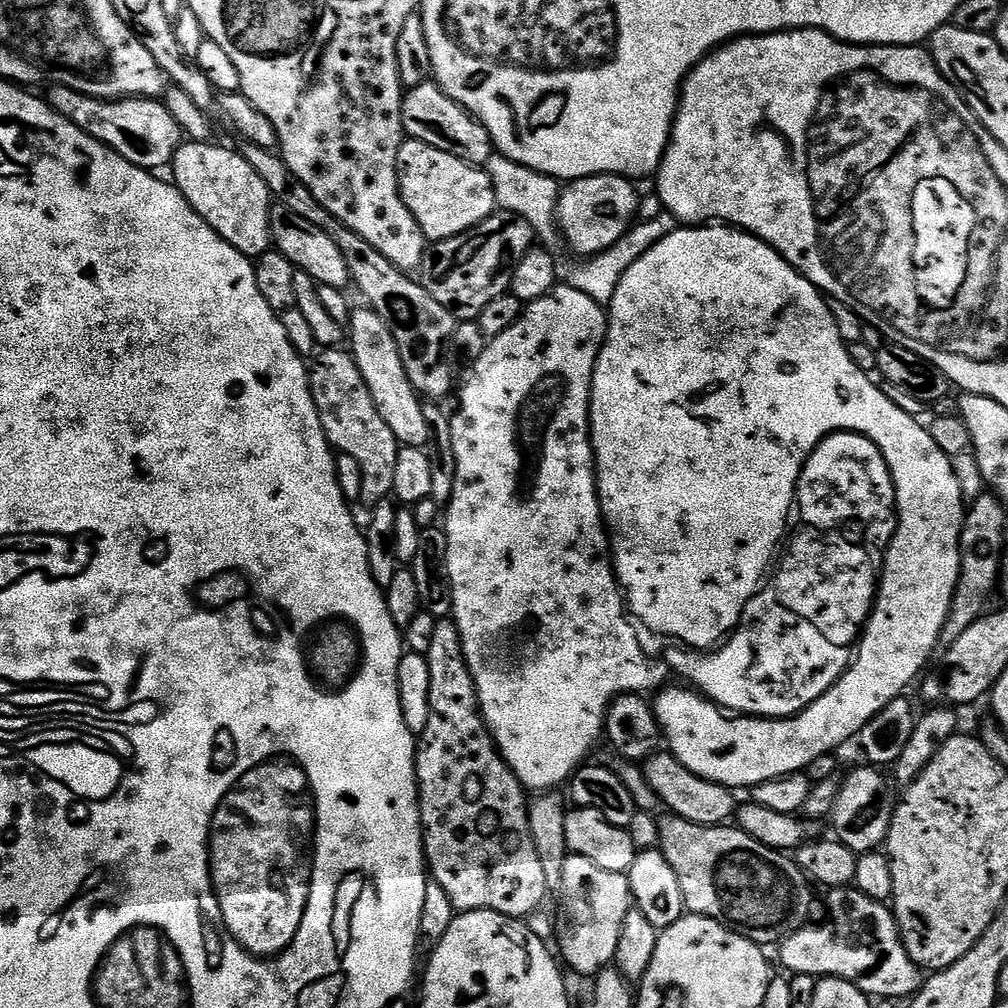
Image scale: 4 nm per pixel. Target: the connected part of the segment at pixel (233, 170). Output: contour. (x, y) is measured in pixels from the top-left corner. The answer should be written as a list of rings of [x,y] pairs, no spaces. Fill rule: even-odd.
[[[184,142],[177,150],[170,165],[171,183],[186,198],[186,202],[211,228],[222,237],[234,250],[238,250],[249,258],[259,258],[273,247],[270,214],[274,207],[272,196],[268,193],[266,182],[258,178],[258,170],[246,162],[239,152],[231,152],[228,148],[219,148],[216,142]]]

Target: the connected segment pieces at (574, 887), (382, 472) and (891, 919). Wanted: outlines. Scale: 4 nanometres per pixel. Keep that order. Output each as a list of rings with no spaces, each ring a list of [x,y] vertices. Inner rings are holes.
[[[568,854],[562,866],[562,886],[558,893],[560,918],[555,921],[556,940],[560,944],[559,955],[563,963],[581,972],[587,978],[609,967],[616,959],[618,934],[622,934],[622,922],[634,906],[627,875],[614,870],[602,870],[590,858]]]
[[[329,348],[321,351],[314,363],[310,368],[310,383],[322,430],[337,453],[358,458],[358,466],[362,466],[360,500],[375,506],[392,496],[394,466],[402,445],[394,438],[394,430],[386,426],[382,414],[378,414],[378,406],[351,351]]]
[[[855,886],[846,888],[833,888],[828,896],[828,921],[825,924],[809,923],[792,932],[785,940],[780,941],[778,951],[780,960],[789,968],[792,974],[806,974],[823,978],[833,976],[839,980],[850,982],[858,986],[870,998],[883,998],[893,1002],[900,999],[911,998],[920,991],[922,983],[921,969],[906,954],[906,946],[900,937],[900,927],[896,924],[896,913],[883,900],[875,900],[862,894]]]

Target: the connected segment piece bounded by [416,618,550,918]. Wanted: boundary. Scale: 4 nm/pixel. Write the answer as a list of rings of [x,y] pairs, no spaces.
[[[437,619],[434,626],[434,639],[427,658],[430,666],[430,722],[426,722],[426,730],[418,737],[416,745],[416,783],[420,797],[420,827],[424,838],[424,859],[427,871],[430,873],[431,879],[445,890],[457,913],[490,910],[507,916],[527,918],[532,912],[541,911],[543,904],[540,903],[546,898],[549,899],[550,896],[545,871],[542,870],[541,859],[538,856],[538,850],[535,849],[535,840],[532,837],[528,821],[530,800],[529,797],[524,797],[526,795],[524,785],[508,769],[507,762],[500,756],[500,751],[496,749],[496,744],[492,741],[492,733],[484,724],[484,715],[480,713],[480,699],[476,696],[476,683],[472,681],[472,675],[464,657],[462,638],[455,619]]]

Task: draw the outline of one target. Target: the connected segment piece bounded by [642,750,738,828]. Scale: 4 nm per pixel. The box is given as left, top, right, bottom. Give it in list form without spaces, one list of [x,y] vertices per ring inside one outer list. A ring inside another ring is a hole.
[[[661,750],[648,757],[642,764],[646,774],[646,782],[654,794],[658,794],[661,805],[671,815],[681,816],[686,822],[701,824],[707,828],[718,828],[727,825],[738,811],[737,793],[733,789],[722,786],[718,782],[710,782],[706,778],[698,778],[678,758],[667,750]]]

